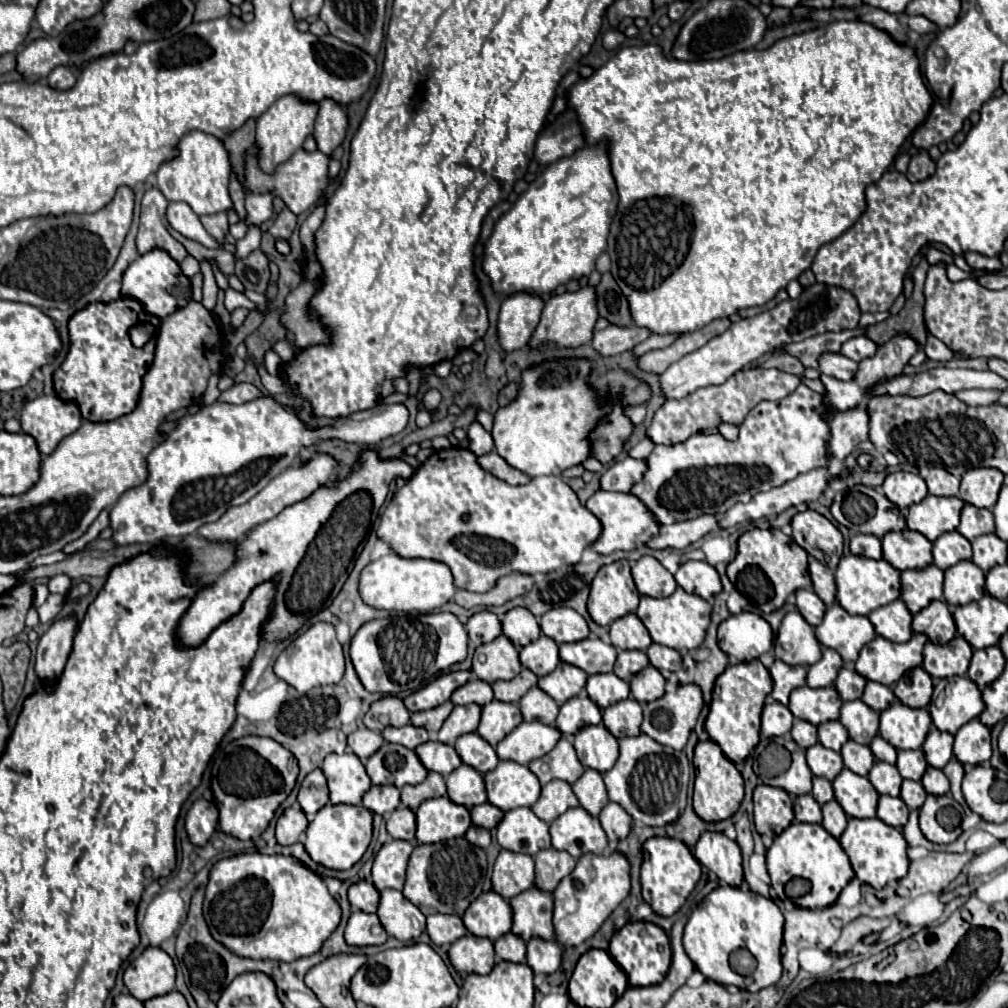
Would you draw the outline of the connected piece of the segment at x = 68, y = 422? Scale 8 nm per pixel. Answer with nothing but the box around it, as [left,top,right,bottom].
[19,396,81,456]

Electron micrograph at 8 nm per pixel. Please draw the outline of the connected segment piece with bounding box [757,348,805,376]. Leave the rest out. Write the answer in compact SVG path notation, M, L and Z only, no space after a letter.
M777 348L769 360L765 360L763 364L757 364L757 366L759 368L777 368L777 370L783 370L783 372L789 372L795 376L803 376L803 370L805 370L797 358L785 354L781 348Z

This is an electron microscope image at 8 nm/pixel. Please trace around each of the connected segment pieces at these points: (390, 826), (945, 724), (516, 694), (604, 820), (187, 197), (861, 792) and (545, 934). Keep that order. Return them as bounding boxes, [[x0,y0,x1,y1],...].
[[387,806,415,840],[927,676,985,734],[493,668,537,702],[599,802,633,840],[157,130,231,214],[833,768,879,818],[509,886,553,940]]

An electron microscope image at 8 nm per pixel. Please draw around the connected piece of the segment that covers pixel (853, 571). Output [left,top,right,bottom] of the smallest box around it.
[837,554,901,616]

